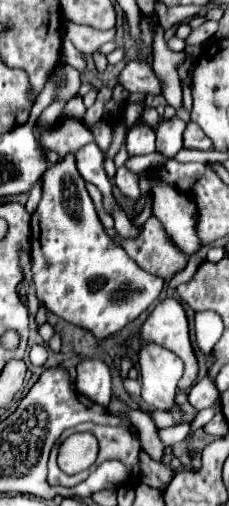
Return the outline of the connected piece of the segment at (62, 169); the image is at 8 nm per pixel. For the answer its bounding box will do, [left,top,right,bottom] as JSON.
[31,156,165,340]

